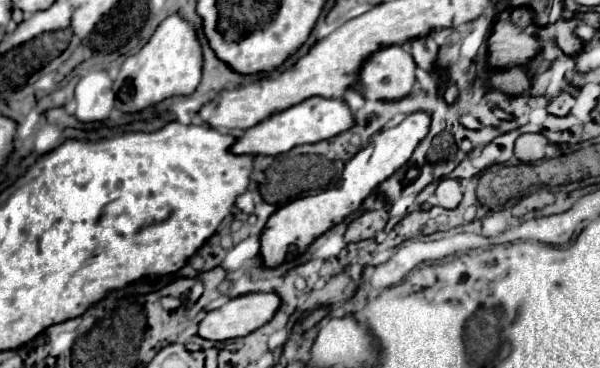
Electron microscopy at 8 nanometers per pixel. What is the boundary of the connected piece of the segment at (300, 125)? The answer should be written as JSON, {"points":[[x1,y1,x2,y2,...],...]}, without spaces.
{"points":[[309,97,309,99,289,107,285,111,273,113,265,121,261,121,257,125,253,125,251,129,243,131,243,135,237,137,235,143,231,145,231,151,237,153,237,155,241,155,241,153,247,153,247,155,279,155,279,153,293,149,295,145,331,139,331,137,347,131,351,125,353,125,353,115,343,101,325,99,325,97]]}

